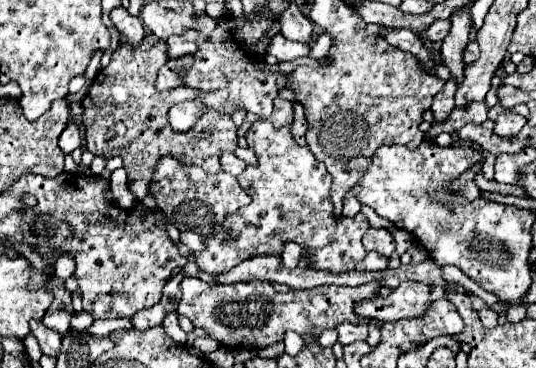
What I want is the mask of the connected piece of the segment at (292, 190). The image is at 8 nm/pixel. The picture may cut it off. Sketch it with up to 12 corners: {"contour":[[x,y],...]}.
{"contour":[[256,121],[252,203],[194,255],[212,275],[294,241],[352,271],[370,225],[332,215],[332,177],[288,125]]}

